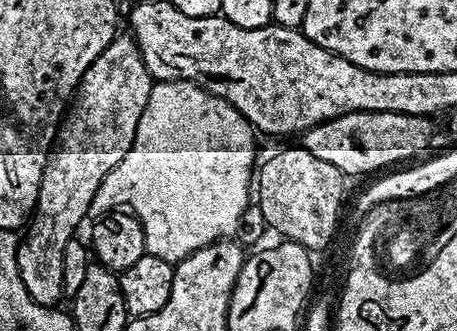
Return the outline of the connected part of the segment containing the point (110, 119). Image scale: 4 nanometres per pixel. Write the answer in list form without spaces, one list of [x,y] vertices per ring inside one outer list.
[[[117,35],[106,51],[90,63],[86,75],[82,75],[64,120],[56,130],[56,144],[48,154],[36,207],[26,226],[28,234],[19,238],[20,246],[16,252],[22,287],[26,287],[34,303],[49,307],[61,304],[60,297],[65,296],[66,243],[74,240],[76,228],[94,209],[102,179],[126,159],[126,151],[130,151],[134,143],[153,84],[146,63],[128,35]]]

